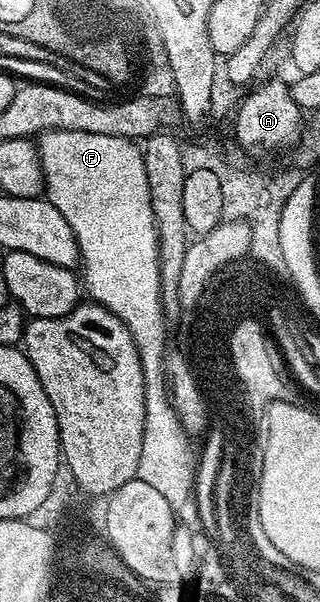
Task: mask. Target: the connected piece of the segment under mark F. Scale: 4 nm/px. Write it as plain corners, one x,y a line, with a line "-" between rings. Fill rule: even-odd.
51,129
39,137
39,152
41,155
41,170
45,175
44,196
55,207
59,207
59,215
67,219
69,233
77,240
77,249
81,252
81,261
85,264
85,277
83,273
83,289
90,298
96,299
100,304
110,308
120,317
122,323
131,331
135,339
135,347
139,351
139,359
143,367
143,391
145,392
145,422
143,423
143,442
146,444
146,454
137,454
137,476
136,480
148,483
153,490
159,491
167,503
171,503
174,511
181,511
193,500
193,478
195,476
195,449
192,449
191,438
185,432
184,427
179,423
179,415
175,415
175,407
169,402
169,386
165,375
165,320
167,314
164,305
161,303
161,276
159,275
159,243
157,242
157,224
151,207
151,191
147,181
147,171
143,165
143,152
136,140
127,137
116,137
115,135
95,135
91,131
71,131
70,129

